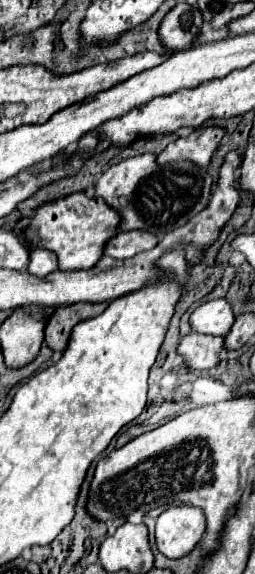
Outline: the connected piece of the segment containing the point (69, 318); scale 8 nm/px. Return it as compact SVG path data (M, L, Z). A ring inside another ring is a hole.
M102 301L102 303L74 303L68 307L58 307L56 313L50 317L52 321L48 321L46 325L46 345L54 351L64 351L70 339L70 333L74 329L76 323L92 319L96 315L100 315L110 301Z

